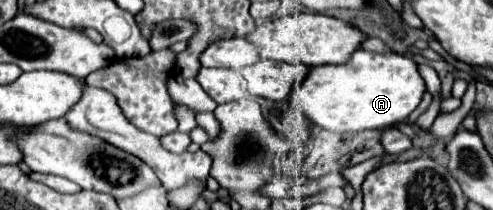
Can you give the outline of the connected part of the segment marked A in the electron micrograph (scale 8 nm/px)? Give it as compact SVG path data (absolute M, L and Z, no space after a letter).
M358 50L342 66L314 66L308 78L294 90L290 98L292 108L300 108L314 124L332 132L362 132L368 128L388 128L392 124L404 122L420 104L426 92L426 84L418 72L418 64L406 56L386 52L376 54L368 50Z

